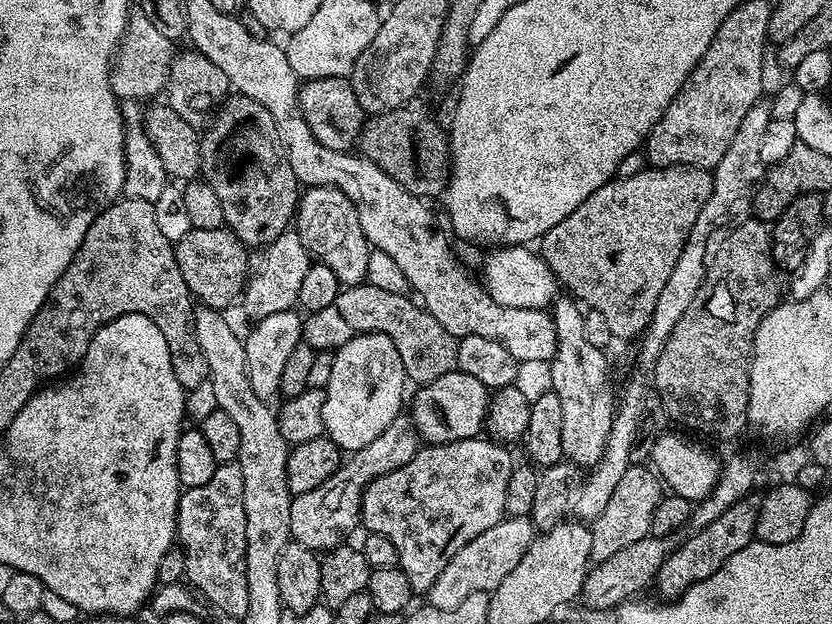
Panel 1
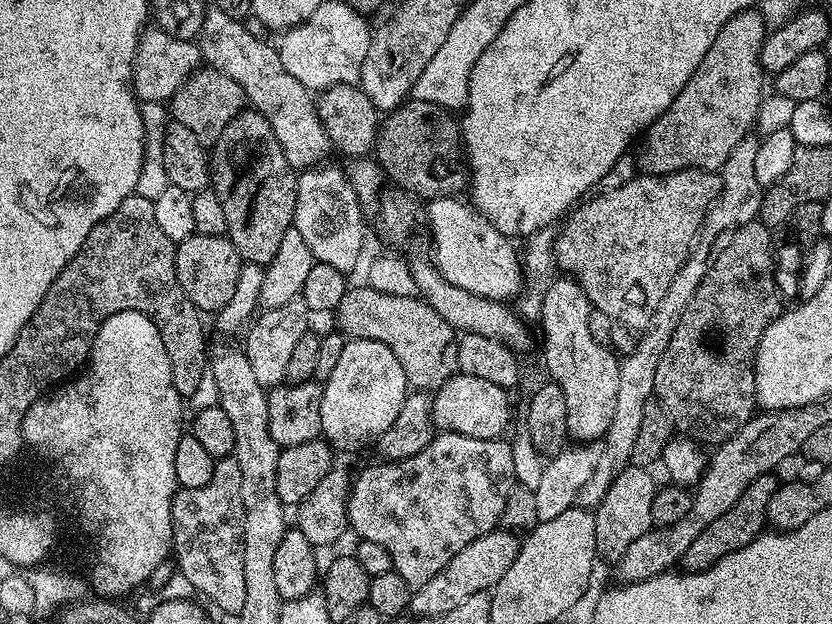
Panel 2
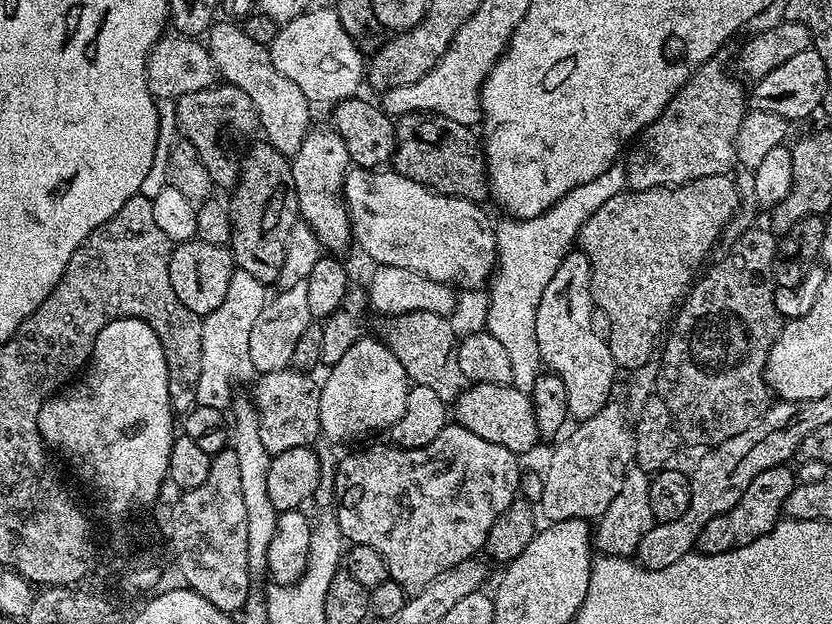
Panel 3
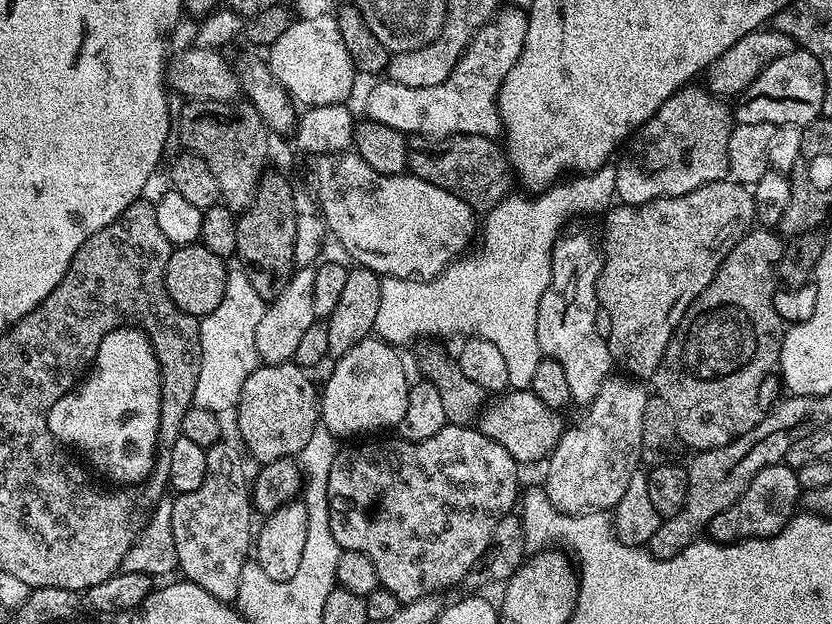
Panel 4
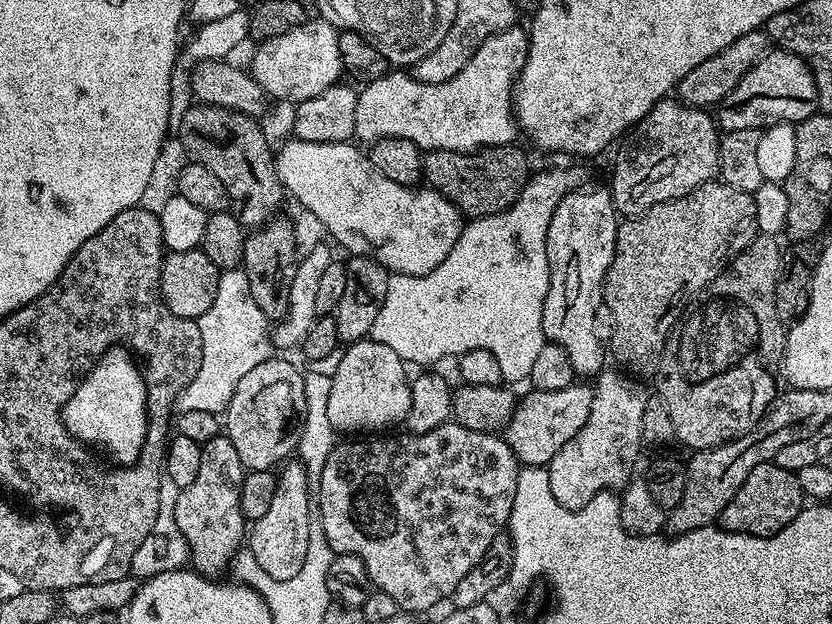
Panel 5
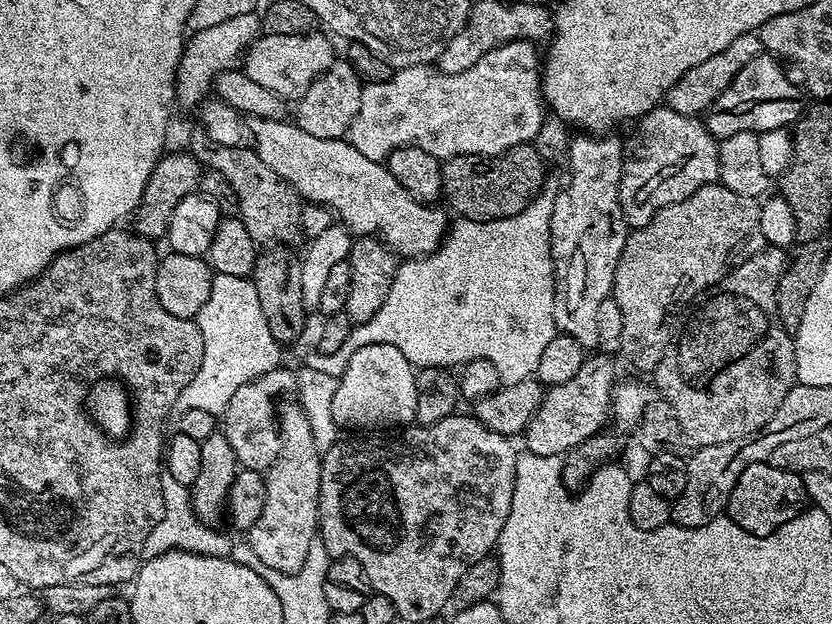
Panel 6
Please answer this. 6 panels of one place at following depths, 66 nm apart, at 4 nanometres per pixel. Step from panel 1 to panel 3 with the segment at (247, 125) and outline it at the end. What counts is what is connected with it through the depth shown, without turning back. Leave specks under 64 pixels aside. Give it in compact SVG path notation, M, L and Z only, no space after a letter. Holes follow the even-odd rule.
M259 142L239 161L240 179L231 189L232 204L227 205L232 223L232 259L236 267L258 278L265 286L277 283L286 259L286 242L290 229L301 219L298 194L294 186L292 161L274 150L271 144Z

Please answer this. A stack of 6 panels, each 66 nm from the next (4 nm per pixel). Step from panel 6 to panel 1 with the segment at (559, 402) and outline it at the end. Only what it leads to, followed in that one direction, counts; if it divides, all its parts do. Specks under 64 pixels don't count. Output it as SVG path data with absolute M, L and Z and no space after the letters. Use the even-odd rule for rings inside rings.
M459 370L442 374L434 382L415 389L416 397L411 397L410 417L419 439L425 445L449 444L459 440L475 440L481 435L488 418L490 390L478 378Z

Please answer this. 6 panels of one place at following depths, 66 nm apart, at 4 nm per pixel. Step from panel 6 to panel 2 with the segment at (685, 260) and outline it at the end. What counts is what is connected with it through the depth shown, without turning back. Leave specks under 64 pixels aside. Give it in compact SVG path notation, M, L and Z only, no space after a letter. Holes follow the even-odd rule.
M687 168L665 176L638 174L626 182L626 186L605 187L604 192L597 191L567 217L569 220L564 229L556 232L556 268L576 279L593 309L605 313L612 320L611 347L617 353L627 354L638 346L670 282L674 281L679 268L691 254L707 212L720 196L722 188L719 171Z

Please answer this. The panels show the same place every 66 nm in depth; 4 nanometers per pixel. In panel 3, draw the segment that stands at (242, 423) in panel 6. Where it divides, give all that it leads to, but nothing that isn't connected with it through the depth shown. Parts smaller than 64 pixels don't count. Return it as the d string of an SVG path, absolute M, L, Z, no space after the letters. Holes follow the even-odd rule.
M287 368L282 371L270 371L266 373L261 373L257 380L255 381L255 388L254 388L254 394L252 393L252 401L253 404L256 405L256 409L259 412L259 430L261 431L261 439L262 444L268 451L269 455L275 455L278 453L286 452L286 450L290 450L290 448L298 448L298 447L311 447L312 445L315 445L319 438L321 437L321 390L322 386L321 383L318 380L313 379L314 376L310 375L309 373L299 372L296 369L293 368Z

